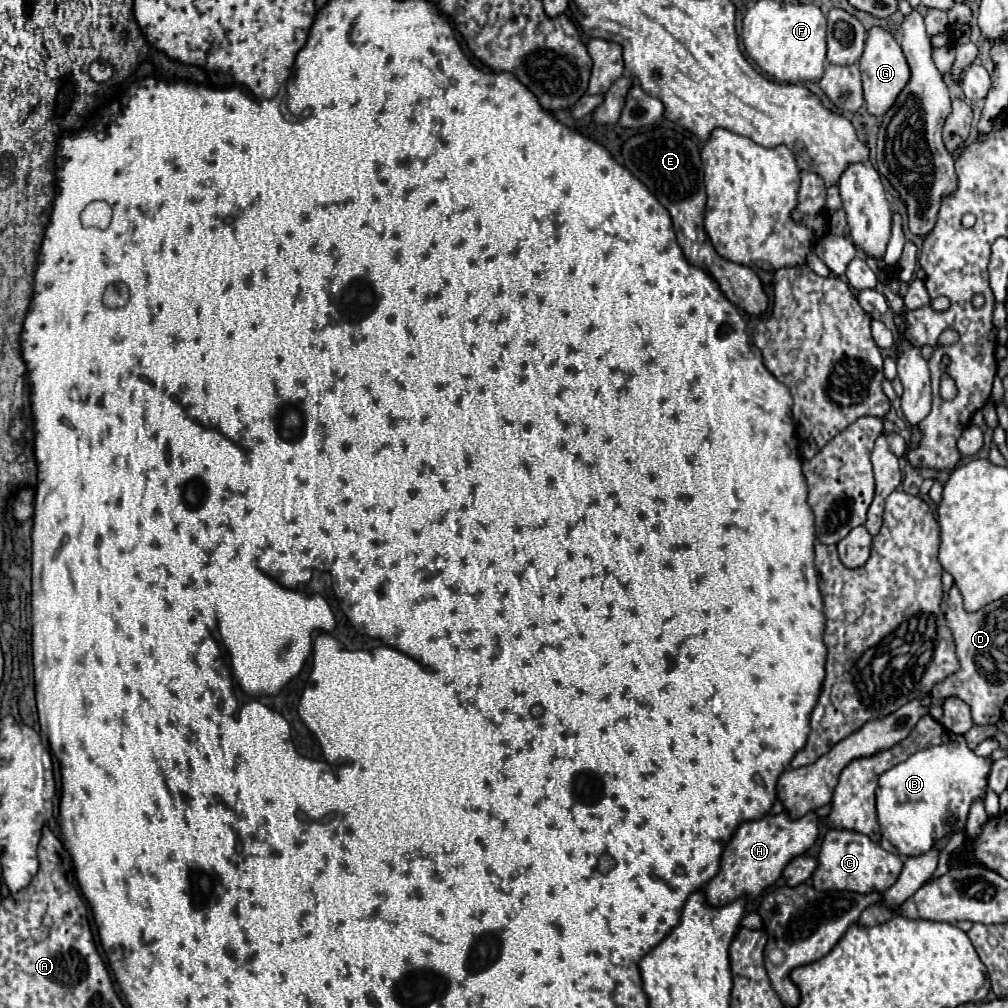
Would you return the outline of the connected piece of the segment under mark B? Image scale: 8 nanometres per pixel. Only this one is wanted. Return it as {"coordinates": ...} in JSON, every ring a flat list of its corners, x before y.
{"coordinates":[[946,732,944,742,934,748,920,750,912,754,906,762,896,764,894,768,886,770,876,788,876,810,878,810,878,822,882,836,894,846,894,850,902,858,920,856,928,852,940,838,944,838,948,832,958,832,964,828,968,818,968,808,976,798,982,798,986,794,988,784,988,772,990,772,992,760,976,756,964,742,964,736,954,736]]}

